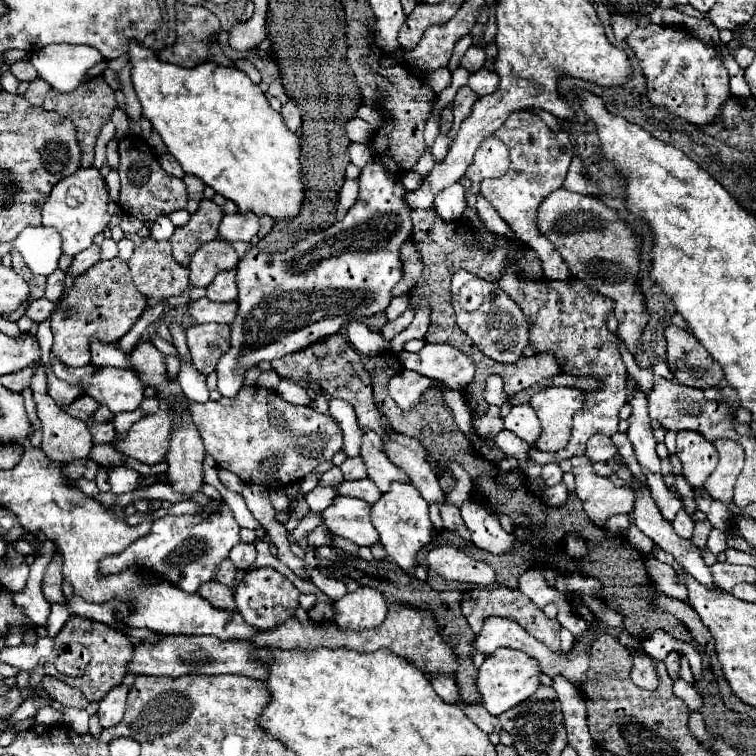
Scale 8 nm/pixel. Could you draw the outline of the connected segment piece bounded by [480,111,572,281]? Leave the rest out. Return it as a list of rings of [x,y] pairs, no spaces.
[[[514,111],[506,123],[496,131],[498,139],[510,151],[510,163],[514,165],[514,175],[504,175],[500,179],[486,179],[482,181],[482,195],[496,207],[500,217],[512,227],[522,243],[536,251],[538,259],[542,261],[544,277],[554,281],[564,281],[570,277],[570,269],[564,263],[562,255],[556,247],[540,233],[536,223],[536,213],[540,203],[556,189],[562,187],[570,161],[572,161],[572,143],[564,131],[550,133],[546,123],[530,113],[530,111]]]

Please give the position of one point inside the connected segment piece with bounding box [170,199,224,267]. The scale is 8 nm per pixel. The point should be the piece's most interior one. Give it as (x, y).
(203, 227)

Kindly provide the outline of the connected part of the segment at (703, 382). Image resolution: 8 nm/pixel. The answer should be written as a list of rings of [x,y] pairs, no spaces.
[[[670,325],[666,329],[668,367],[680,385],[708,389],[718,387],[724,373],[706,347],[686,329]]]

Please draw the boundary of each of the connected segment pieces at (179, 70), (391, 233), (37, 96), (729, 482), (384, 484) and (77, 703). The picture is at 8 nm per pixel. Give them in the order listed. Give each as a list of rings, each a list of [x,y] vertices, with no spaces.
[[[130,43],[130,65],[134,91],[142,103],[144,117],[160,133],[168,153],[182,165],[184,173],[196,175],[204,185],[234,201],[240,213],[254,213],[256,217],[268,215],[274,221],[294,219],[304,201],[302,165],[300,165],[300,135],[290,131],[280,113],[270,109],[264,91],[254,85],[240,69],[220,67],[216,63],[202,63],[194,71],[184,67],[170,67],[142,47]]]
[[[370,157],[360,173],[360,195],[352,211],[324,233],[308,235],[304,241],[284,253],[260,253],[256,243],[236,265],[238,285],[238,317],[232,323],[232,347],[218,361],[218,391],[224,397],[234,397],[244,385],[246,367],[258,365],[262,359],[278,359],[300,351],[306,345],[328,339],[340,331],[346,321],[370,317],[384,311],[392,301],[392,287],[402,277],[400,245],[412,235],[410,205],[404,201],[406,189],[376,157]]]
[[[34,79],[30,83],[30,87],[26,89],[26,93],[24,93],[24,99],[28,103],[32,103],[32,105],[42,105],[44,103],[44,95],[48,93],[48,89],[50,89],[50,85],[44,79]]]
[[[718,439],[714,441],[714,447],[720,455],[720,461],[714,469],[714,473],[706,479],[704,489],[724,505],[732,509],[732,489],[734,483],[744,467],[744,449],[738,441],[732,439]]]
[[[364,431],[362,433],[362,451],[360,451],[366,467],[368,467],[368,477],[376,483],[376,487],[382,493],[390,491],[390,483],[398,481],[398,483],[410,483],[410,477],[396,467],[382,445],[382,439],[378,439],[378,435],[374,431]]]
[[[46,677],[46,693],[64,707],[74,707],[74,709],[88,707],[88,701],[82,695],[82,691],[78,691],[76,687],[68,687],[64,681],[58,681],[54,677]]]

